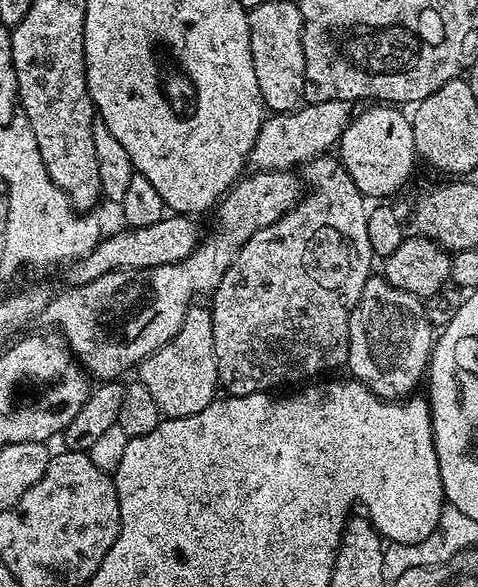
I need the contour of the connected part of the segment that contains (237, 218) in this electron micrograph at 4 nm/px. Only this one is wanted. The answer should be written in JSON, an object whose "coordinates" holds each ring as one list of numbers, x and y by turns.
{"coordinates":[[263,169,242,176,233,188,221,198,216,206,217,218,213,221,213,230,202,236,194,245,191,255,175,263,167,263,146,269,116,269,91,283,82,285,70,284,69,289,58,292,45,308,43,320,46,326,52,327,63,338,78,365,90,378,98,382,120,378,124,369,132,370,140,365,141,360,150,357,156,349,163,347,179,331,185,318,185,312,201,296,212,294,219,287,223,275,227,275,227,267,235,263,243,243,255,235,255,231,263,231,263,227,271,227,287,211,297,206,303,196,303,181,296,172,283,169]]}

